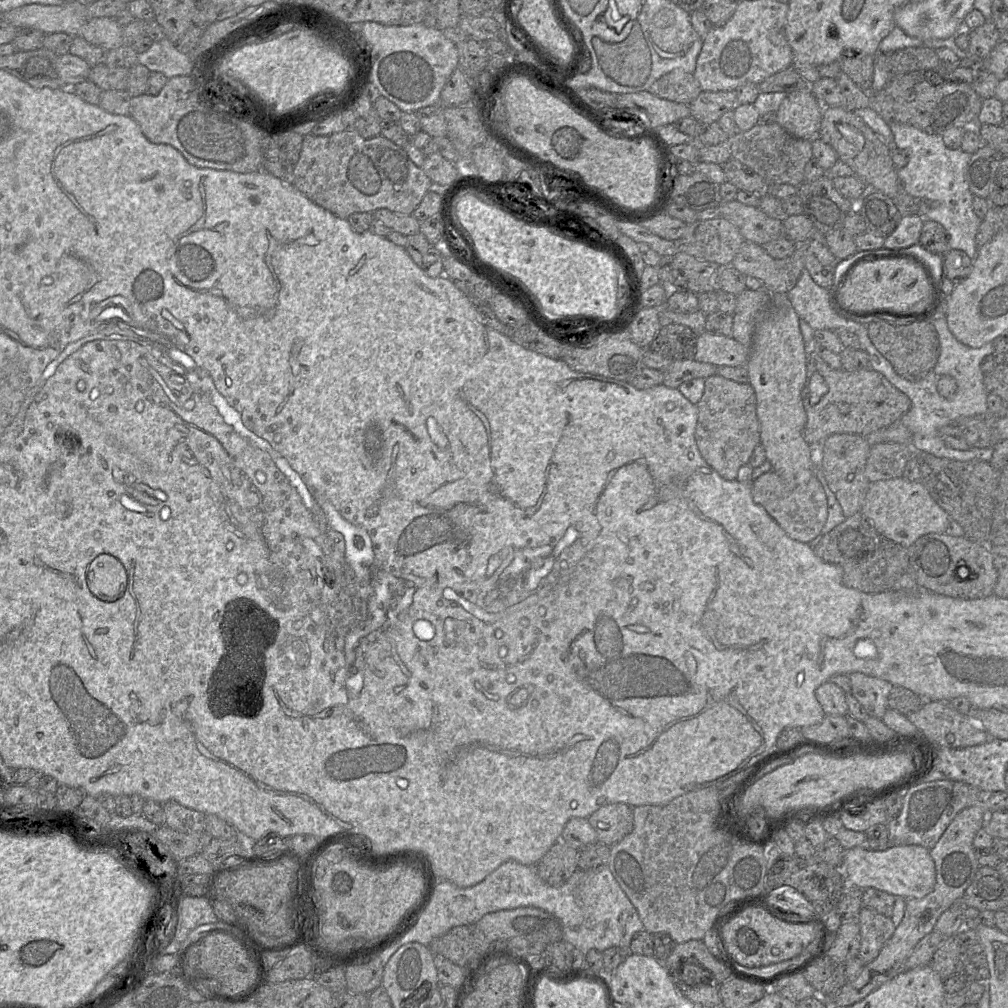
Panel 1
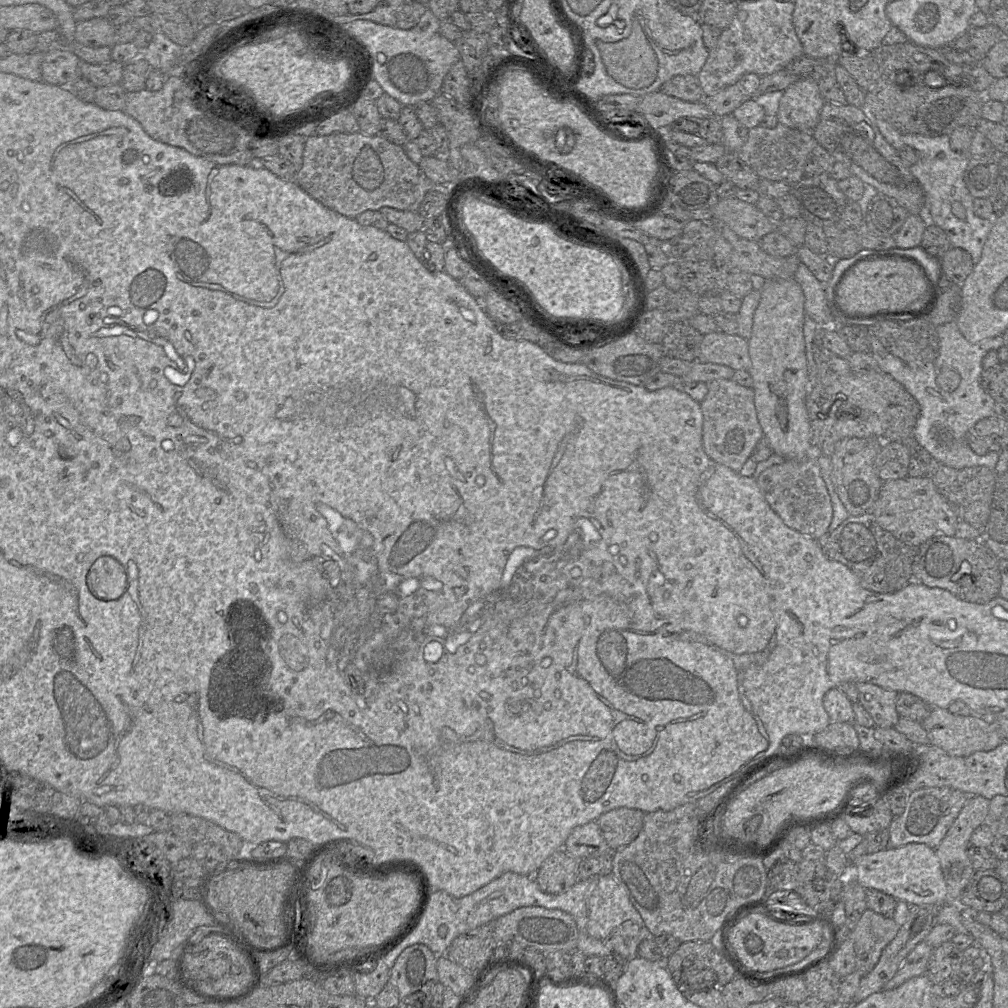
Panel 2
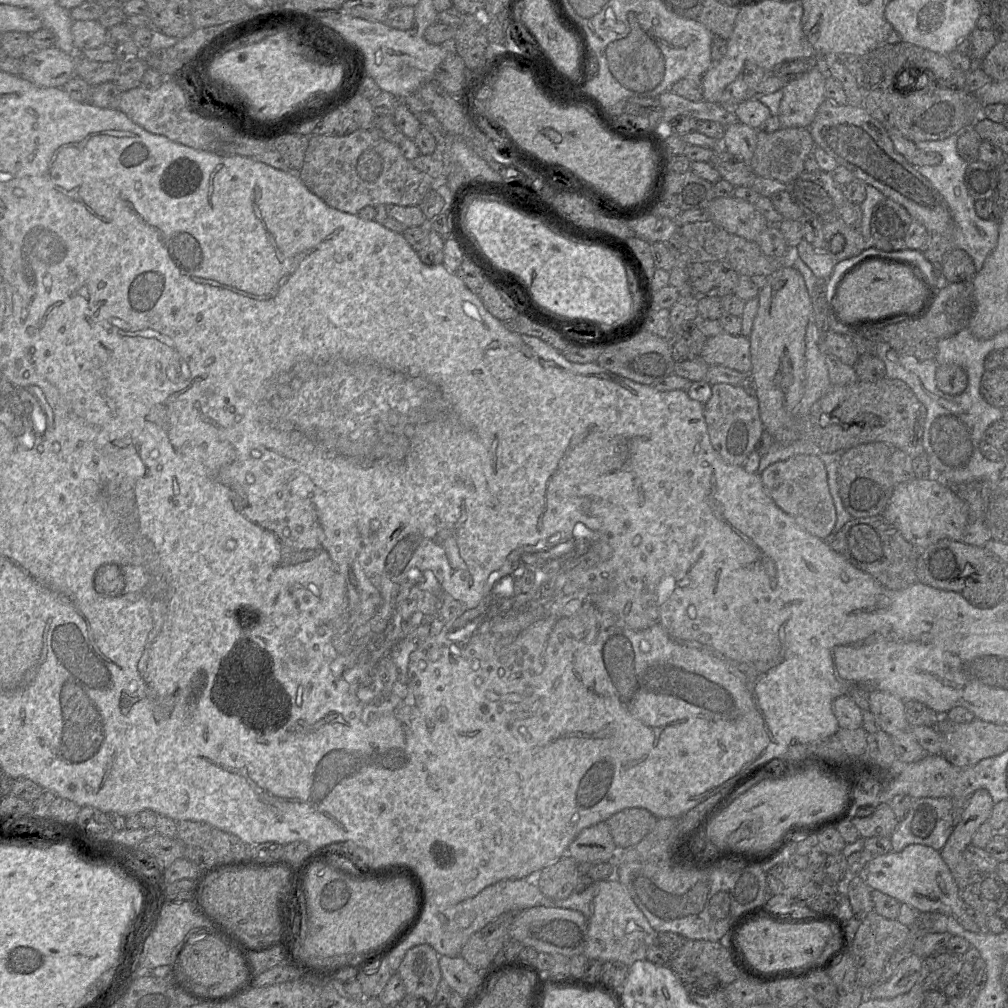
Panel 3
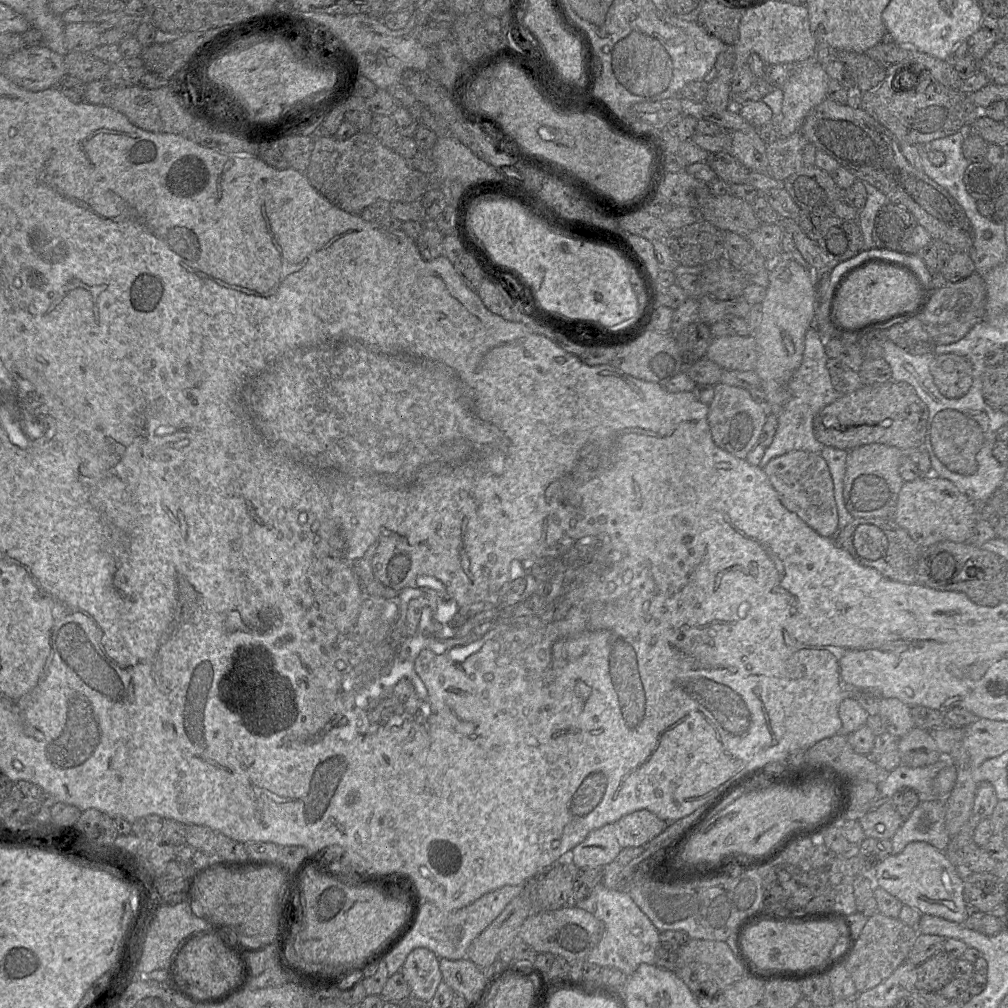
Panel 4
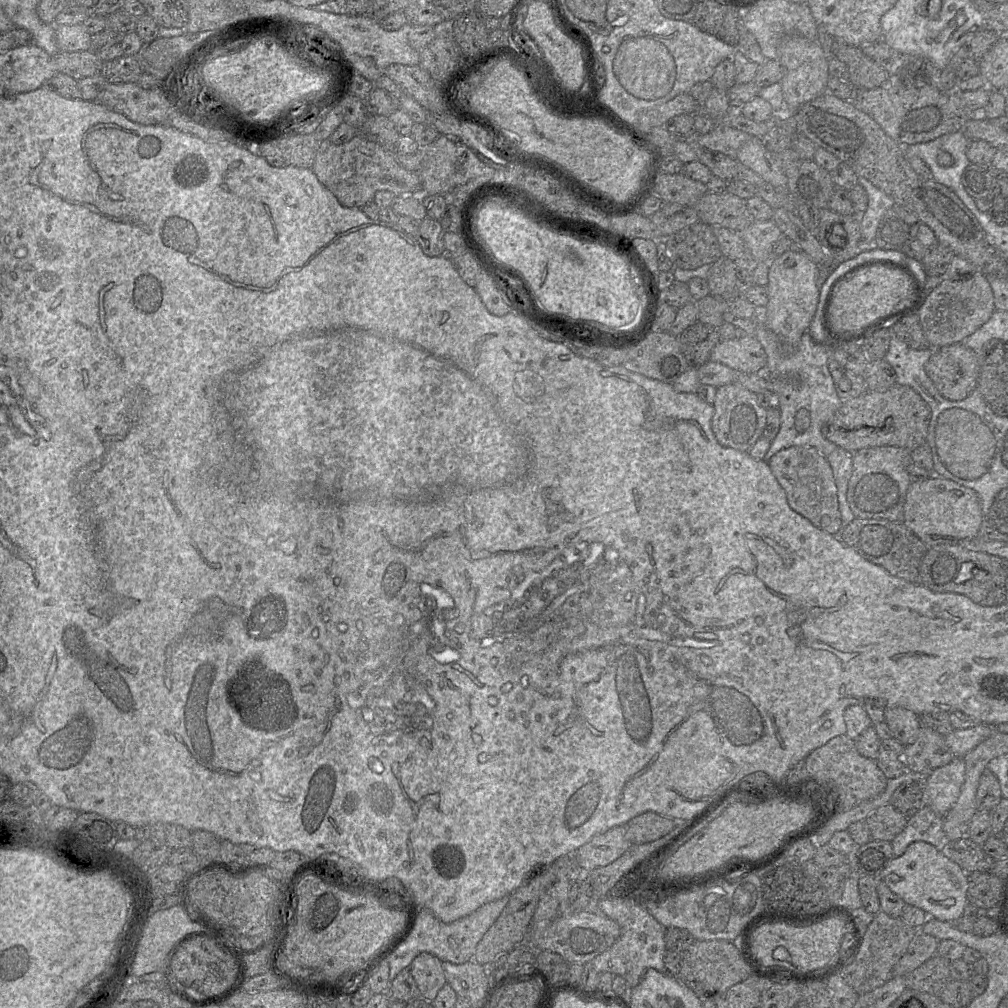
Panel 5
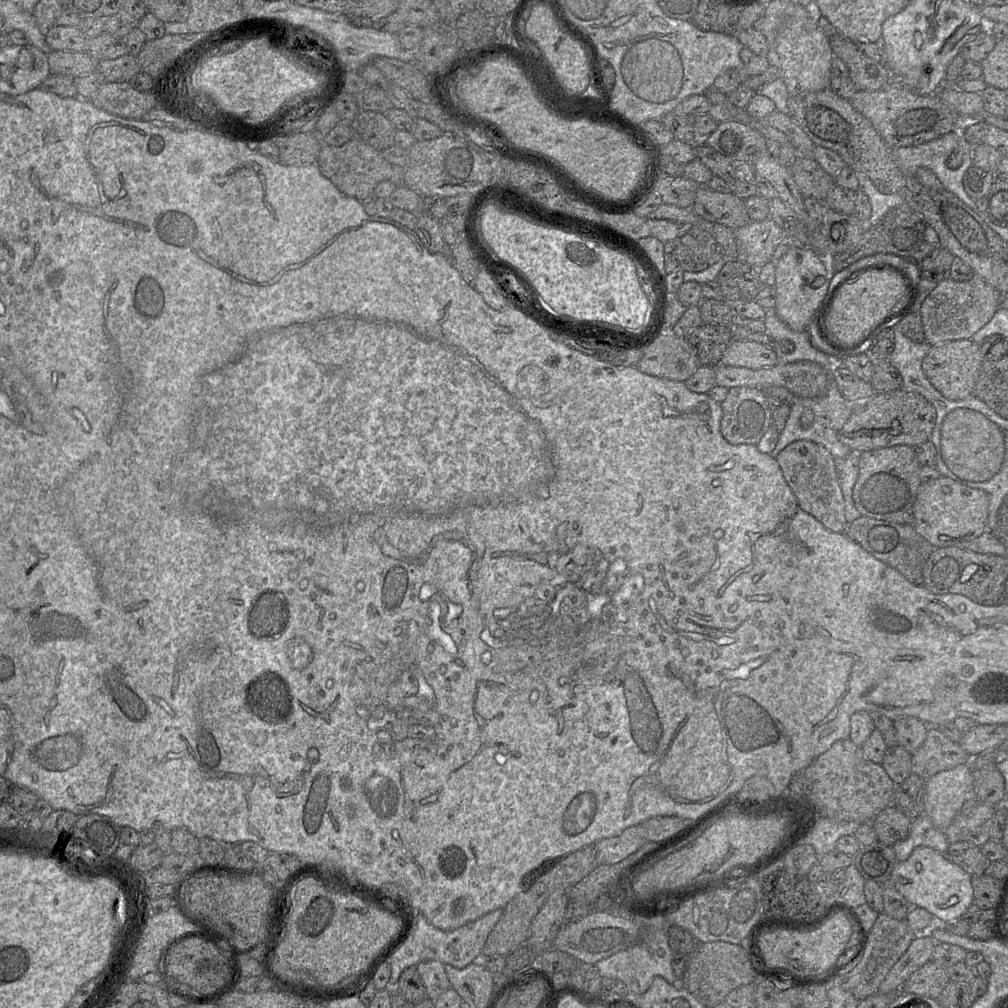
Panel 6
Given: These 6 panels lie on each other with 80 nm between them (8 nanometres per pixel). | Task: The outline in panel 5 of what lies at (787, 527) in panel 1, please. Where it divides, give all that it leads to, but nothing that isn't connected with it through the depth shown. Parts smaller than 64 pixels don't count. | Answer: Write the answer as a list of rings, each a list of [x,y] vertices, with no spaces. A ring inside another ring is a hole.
[[[793,446],[777,452],[768,465],[785,491],[791,509],[809,520],[815,527],[838,536],[842,529],[841,514],[837,487],[827,459],[815,448]]]

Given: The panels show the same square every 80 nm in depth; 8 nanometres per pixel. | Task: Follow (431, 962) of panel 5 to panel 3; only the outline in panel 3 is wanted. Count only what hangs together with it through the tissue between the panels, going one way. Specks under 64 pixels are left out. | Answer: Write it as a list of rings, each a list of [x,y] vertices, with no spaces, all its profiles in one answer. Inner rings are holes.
[[[428,944],[416,945],[406,952],[397,974],[404,983],[407,996],[432,1003],[442,980],[439,956]]]

